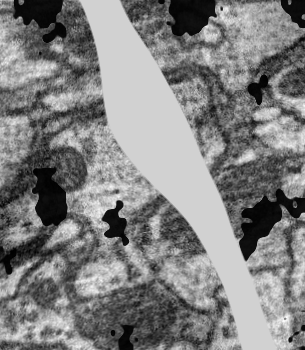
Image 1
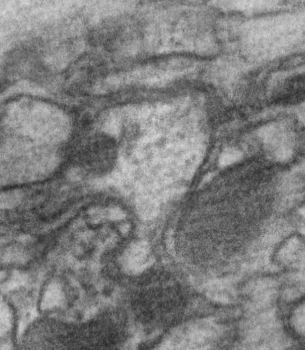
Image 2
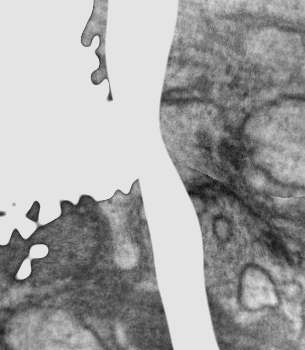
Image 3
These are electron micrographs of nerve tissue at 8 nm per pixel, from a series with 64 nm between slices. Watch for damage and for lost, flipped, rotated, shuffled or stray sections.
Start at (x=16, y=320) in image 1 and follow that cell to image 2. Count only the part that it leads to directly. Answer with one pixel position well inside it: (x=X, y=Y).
(x=101, y=333)

